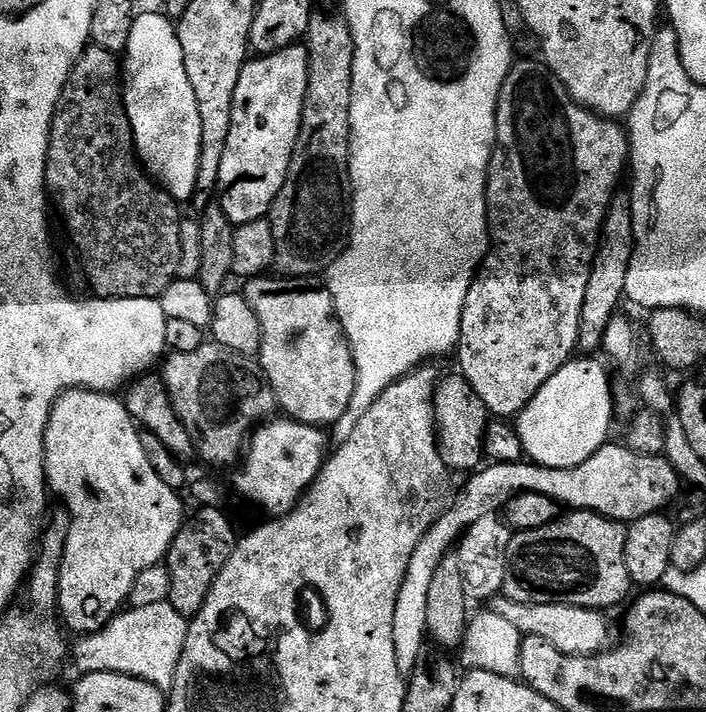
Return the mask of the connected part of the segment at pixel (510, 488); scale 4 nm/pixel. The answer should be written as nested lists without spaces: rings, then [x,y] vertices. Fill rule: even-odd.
[[[609,442],[602,445],[586,462],[582,462],[573,468],[547,468],[541,464],[531,462],[521,462],[518,464],[493,464],[481,467],[479,470],[471,473],[468,480],[460,488],[460,493],[445,507],[426,530],[422,542],[418,542],[414,554],[410,554],[410,566],[406,566],[406,578],[402,578],[402,586],[398,590],[398,602],[394,610],[394,658],[401,662],[411,662],[418,658],[420,649],[425,647],[426,637],[428,636],[428,627],[426,626],[426,601],[430,594],[430,581],[434,578],[434,570],[442,562],[442,558],[448,556],[454,548],[454,545],[464,535],[464,531],[478,518],[495,513],[503,509],[508,503],[508,499],[517,492],[533,492],[534,494],[546,494],[554,503],[563,506],[568,510],[579,510],[581,512],[596,512],[599,516],[605,516],[611,520],[621,522],[631,522],[638,518],[646,518],[655,512],[663,513],[664,507],[679,494],[682,489],[680,476],[673,470],[668,457],[661,454],[651,456],[650,454],[638,454],[630,450],[623,443],[615,444]]]

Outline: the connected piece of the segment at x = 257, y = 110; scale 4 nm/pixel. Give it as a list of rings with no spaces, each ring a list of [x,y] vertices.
[[[303,43],[291,44],[289,48],[283,48],[269,56],[249,59],[241,70],[237,89],[234,90],[230,136],[226,141],[226,150],[222,153],[215,191],[221,210],[234,226],[263,220],[271,213],[272,203],[278,198],[288,177],[292,155],[300,137],[302,106],[306,102],[309,78],[308,49]]]

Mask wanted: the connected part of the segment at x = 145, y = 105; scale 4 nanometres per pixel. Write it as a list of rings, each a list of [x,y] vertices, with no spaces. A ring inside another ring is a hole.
[[[141,11],[136,17],[134,30],[130,30],[130,42],[122,53],[122,91],[136,155],[144,171],[169,192],[173,200],[185,202],[197,195],[202,121],[186,74],[177,25],[160,12]]]

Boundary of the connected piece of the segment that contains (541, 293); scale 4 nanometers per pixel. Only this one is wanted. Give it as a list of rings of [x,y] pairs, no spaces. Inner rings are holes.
[[[517,59],[508,71],[506,82],[500,91],[496,103],[496,146],[492,149],[492,161],[488,167],[488,253],[484,256],[484,264],[476,277],[472,279],[470,294],[466,294],[466,302],[462,310],[462,326],[460,327],[459,375],[474,386],[474,394],[482,398],[489,414],[496,418],[515,418],[542,386],[562,366],[573,359],[580,343],[580,323],[582,322],[582,301],[586,298],[586,285],[590,283],[590,270],[596,257],[596,248],[600,244],[600,228],[608,213],[612,199],[621,187],[620,175],[626,172],[630,164],[630,136],[623,127],[620,128],[615,119],[597,116],[588,108],[582,108],[562,86],[562,82],[548,69],[548,65],[536,60]]]

